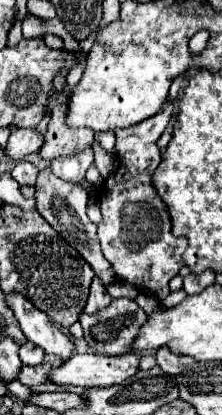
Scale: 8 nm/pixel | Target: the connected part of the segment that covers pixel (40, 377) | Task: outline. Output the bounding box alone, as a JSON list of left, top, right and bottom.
[18,362,52,386]

